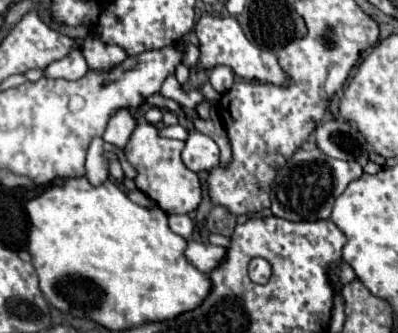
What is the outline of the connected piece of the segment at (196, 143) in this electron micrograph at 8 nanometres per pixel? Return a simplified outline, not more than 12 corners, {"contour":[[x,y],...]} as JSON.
{"contour":[[191,129],[181,157],[191,171],[219,165],[219,147]]}

